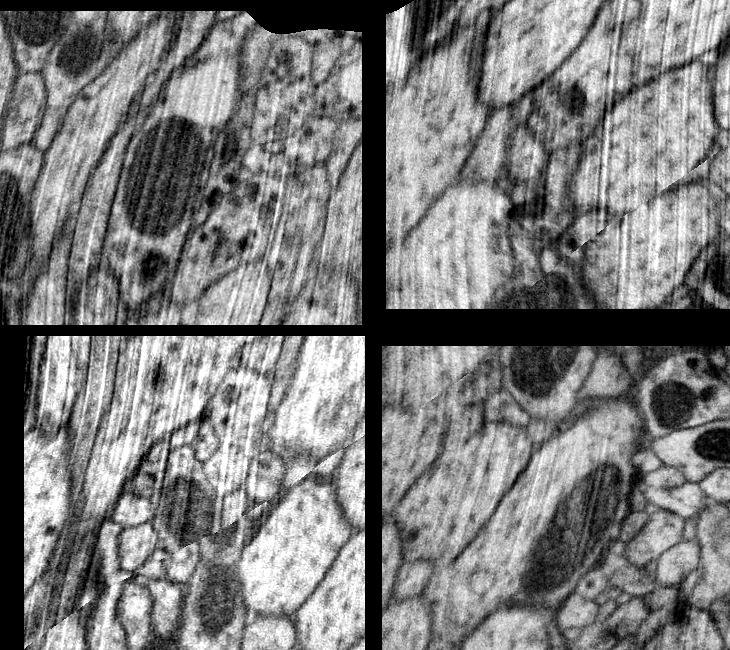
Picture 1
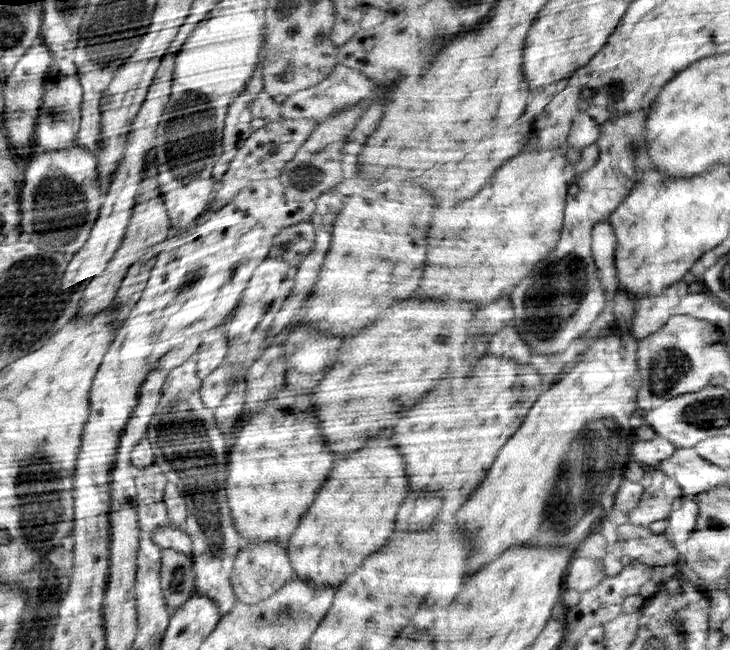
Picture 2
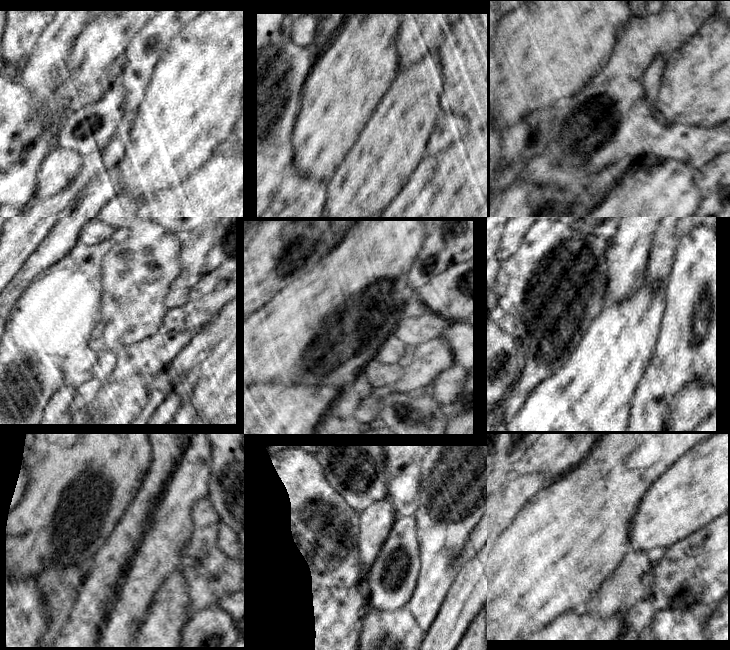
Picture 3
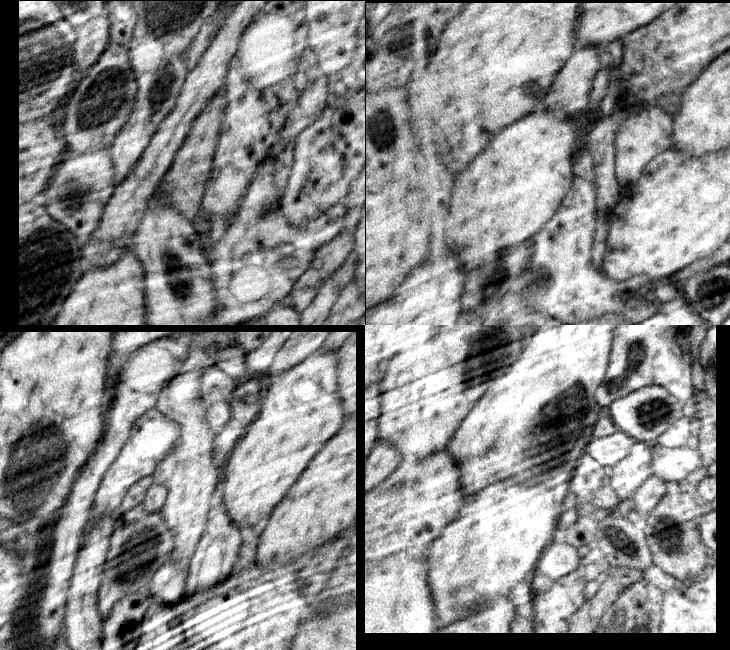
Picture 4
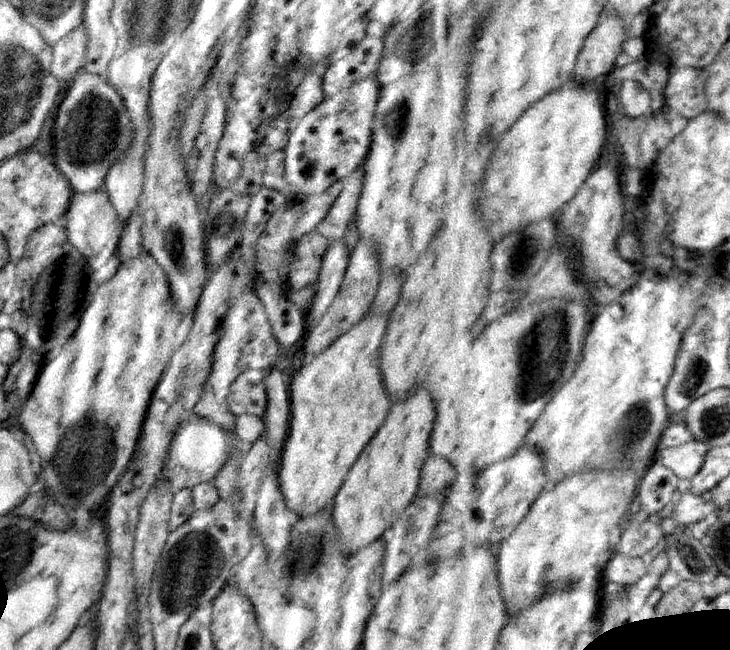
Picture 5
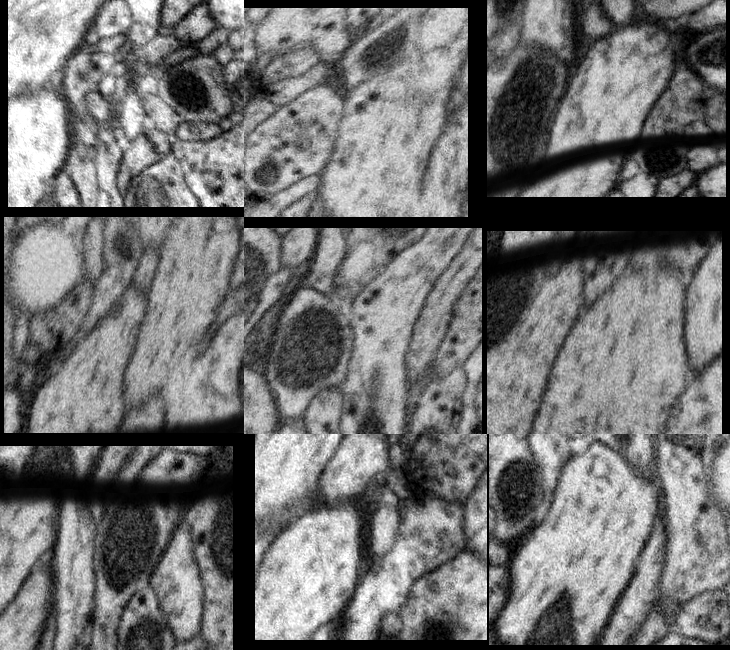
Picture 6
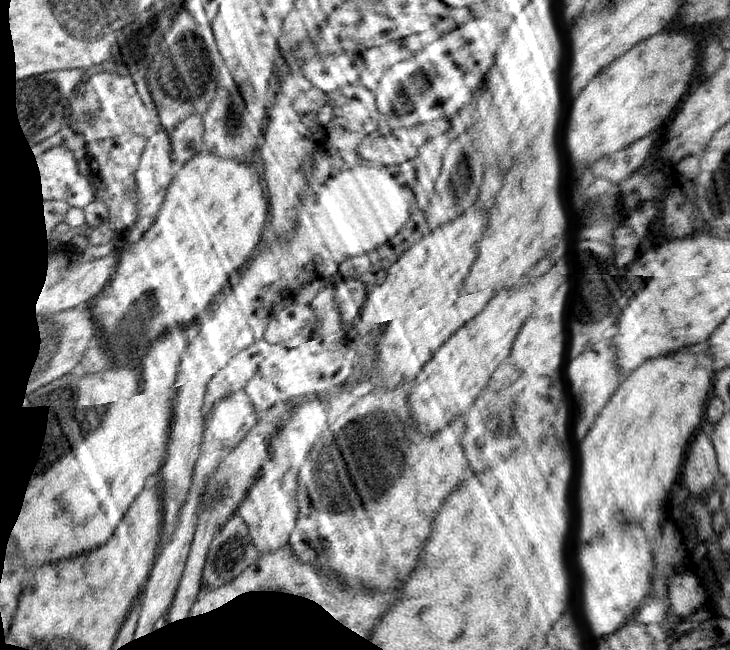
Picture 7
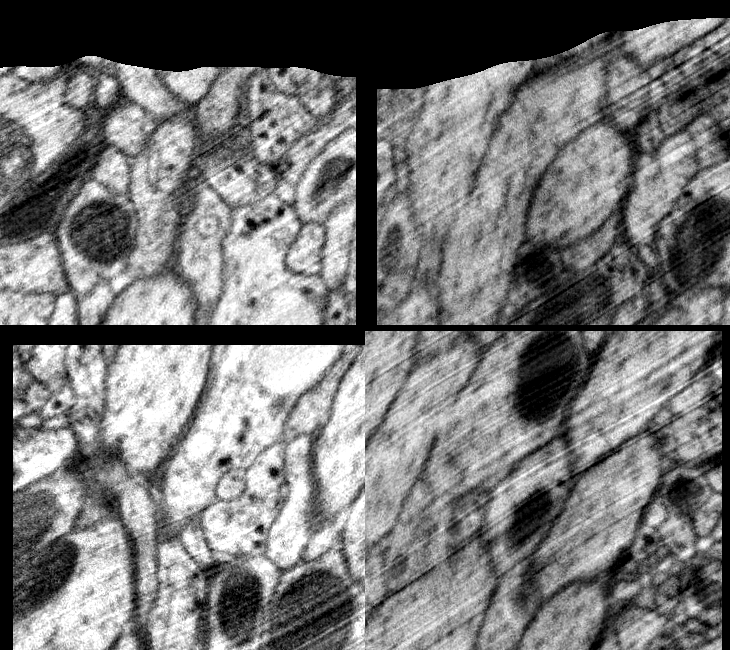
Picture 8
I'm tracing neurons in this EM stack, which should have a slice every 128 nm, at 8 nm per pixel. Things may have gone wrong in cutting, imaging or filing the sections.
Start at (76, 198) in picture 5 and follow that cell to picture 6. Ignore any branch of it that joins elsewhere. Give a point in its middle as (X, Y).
(548, 439)

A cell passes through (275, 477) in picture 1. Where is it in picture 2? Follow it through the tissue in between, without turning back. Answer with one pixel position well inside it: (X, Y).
(265, 377)

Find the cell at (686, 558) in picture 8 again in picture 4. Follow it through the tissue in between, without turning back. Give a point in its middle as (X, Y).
(610, 452)

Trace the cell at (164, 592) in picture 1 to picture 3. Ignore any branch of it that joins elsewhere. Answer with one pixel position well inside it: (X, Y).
(211, 634)

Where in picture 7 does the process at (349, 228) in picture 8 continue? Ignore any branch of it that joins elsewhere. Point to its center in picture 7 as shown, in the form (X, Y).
(430, 159)

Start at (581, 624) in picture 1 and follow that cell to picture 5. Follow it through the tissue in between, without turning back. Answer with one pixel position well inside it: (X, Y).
(628, 570)

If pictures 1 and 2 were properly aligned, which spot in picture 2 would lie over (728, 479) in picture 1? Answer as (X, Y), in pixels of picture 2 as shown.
(720, 450)

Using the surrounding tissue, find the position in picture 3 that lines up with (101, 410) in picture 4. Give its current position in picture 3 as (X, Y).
(153, 438)

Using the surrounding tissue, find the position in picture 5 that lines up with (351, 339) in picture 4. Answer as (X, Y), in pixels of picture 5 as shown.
(380, 335)

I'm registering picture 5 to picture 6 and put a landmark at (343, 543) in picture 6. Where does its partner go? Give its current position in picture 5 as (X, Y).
(595, 100)

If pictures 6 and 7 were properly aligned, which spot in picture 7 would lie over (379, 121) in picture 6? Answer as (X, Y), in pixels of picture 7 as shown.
(527, 66)

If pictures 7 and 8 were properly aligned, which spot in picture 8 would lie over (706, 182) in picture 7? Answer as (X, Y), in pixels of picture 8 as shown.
(671, 268)

